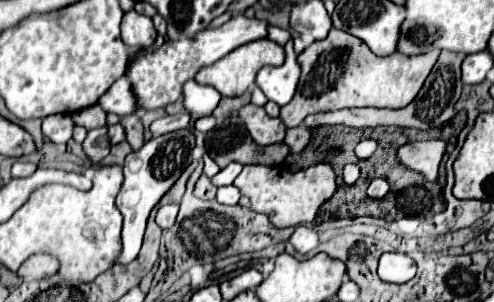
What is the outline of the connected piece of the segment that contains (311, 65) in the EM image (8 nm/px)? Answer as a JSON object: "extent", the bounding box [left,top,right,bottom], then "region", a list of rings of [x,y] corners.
{"extent":[279,29,441,127],"region":[[[331,29],[323,41],[313,41],[299,55],[301,81],[297,87],[297,95],[285,107],[281,107],[279,117],[287,127],[297,127],[311,113],[335,111],[343,107],[401,109],[417,97],[419,89],[435,67],[439,53],[441,51],[433,49],[415,57],[407,57],[401,53],[377,57],[361,39],[339,29]]]}

